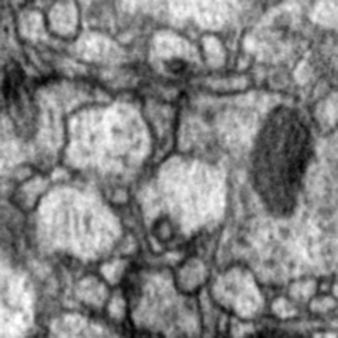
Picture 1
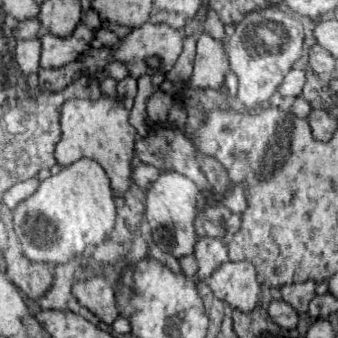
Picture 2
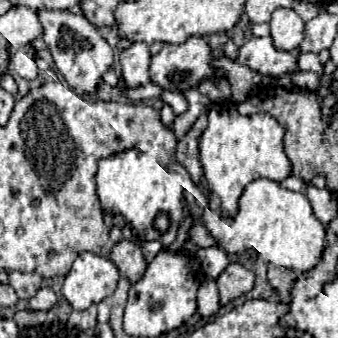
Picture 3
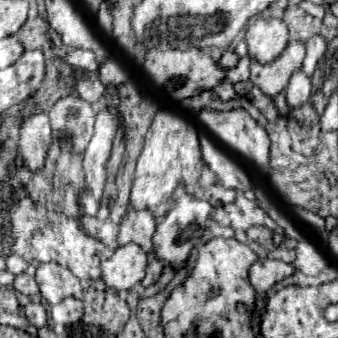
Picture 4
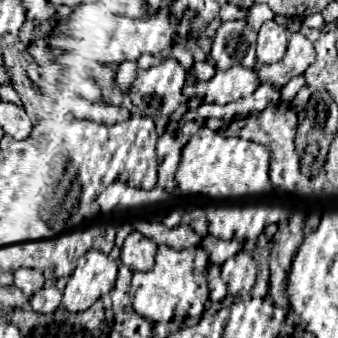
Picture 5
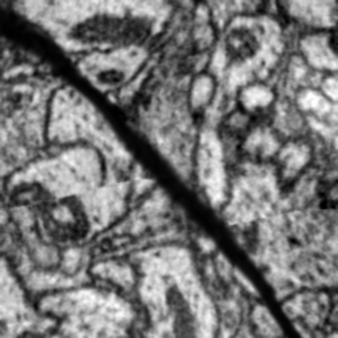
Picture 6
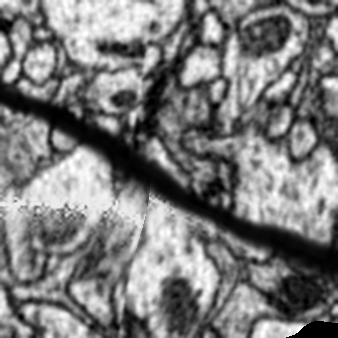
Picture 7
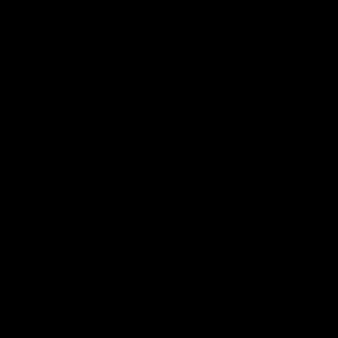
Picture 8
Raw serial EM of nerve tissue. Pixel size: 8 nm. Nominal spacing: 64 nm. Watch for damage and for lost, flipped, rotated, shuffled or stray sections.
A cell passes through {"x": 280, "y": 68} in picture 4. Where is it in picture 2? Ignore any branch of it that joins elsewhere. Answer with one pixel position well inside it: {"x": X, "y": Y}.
{"x": 56, "y": 51}

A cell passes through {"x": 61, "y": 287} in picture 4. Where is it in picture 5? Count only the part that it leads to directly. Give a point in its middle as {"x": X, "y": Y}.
{"x": 29, "y": 281}

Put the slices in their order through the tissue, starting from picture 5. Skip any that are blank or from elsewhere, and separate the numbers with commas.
5, 1, 3, 2, 7, 6, 4

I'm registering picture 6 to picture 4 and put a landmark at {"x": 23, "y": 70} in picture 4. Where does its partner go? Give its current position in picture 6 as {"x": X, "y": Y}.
{"x": 313, "y": 108}

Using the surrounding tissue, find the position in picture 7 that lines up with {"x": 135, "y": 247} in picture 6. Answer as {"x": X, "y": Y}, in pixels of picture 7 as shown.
{"x": 125, "y": 253}

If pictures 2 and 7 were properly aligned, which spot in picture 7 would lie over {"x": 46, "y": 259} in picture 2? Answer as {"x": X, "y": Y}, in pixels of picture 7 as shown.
{"x": 54, "y": 250}

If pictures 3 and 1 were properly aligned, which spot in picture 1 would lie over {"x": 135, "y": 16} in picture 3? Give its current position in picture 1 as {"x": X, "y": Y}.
{"x": 214, "y": 6}

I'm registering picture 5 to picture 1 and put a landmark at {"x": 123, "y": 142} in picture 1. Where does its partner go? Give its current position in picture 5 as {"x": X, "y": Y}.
{"x": 210, "y": 172}

